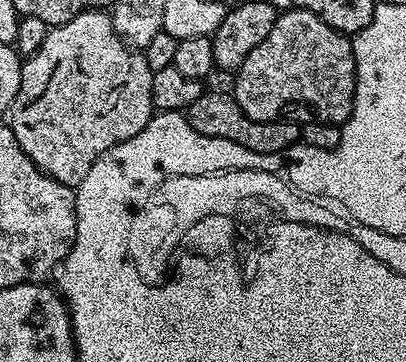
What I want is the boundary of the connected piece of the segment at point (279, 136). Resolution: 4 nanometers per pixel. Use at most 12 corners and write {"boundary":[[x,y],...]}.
{"boundary":[[203,90],[184,113],[204,137],[282,155],[294,121],[252,121],[233,94]]}

